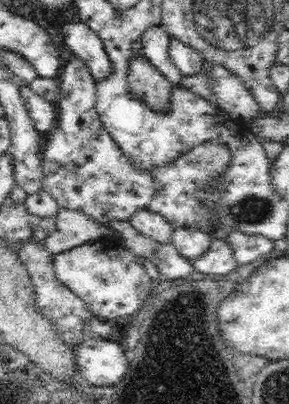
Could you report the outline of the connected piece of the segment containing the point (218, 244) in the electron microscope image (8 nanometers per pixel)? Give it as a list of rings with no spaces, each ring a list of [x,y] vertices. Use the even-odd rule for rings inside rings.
[[[213,238],[206,254],[194,260],[194,268],[202,274],[216,274],[217,276],[234,272],[238,263],[234,257],[232,247],[223,238]]]

